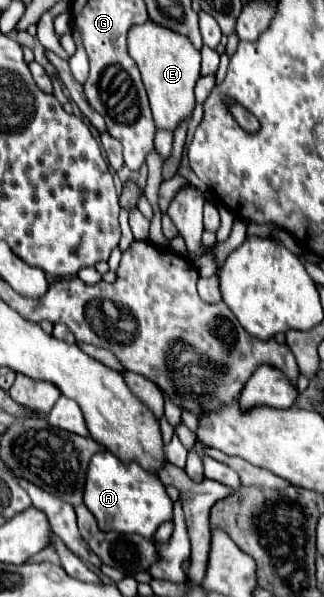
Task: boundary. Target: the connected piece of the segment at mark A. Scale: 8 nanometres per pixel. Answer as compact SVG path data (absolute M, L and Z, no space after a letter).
M101 451L91 457L85 479L83 503L97 519L99 529L137 533L145 539L153 539L157 527L173 519L173 503L165 493L165 485L159 481L159 477L145 471L141 465L133 461L125 465L109 451Z

